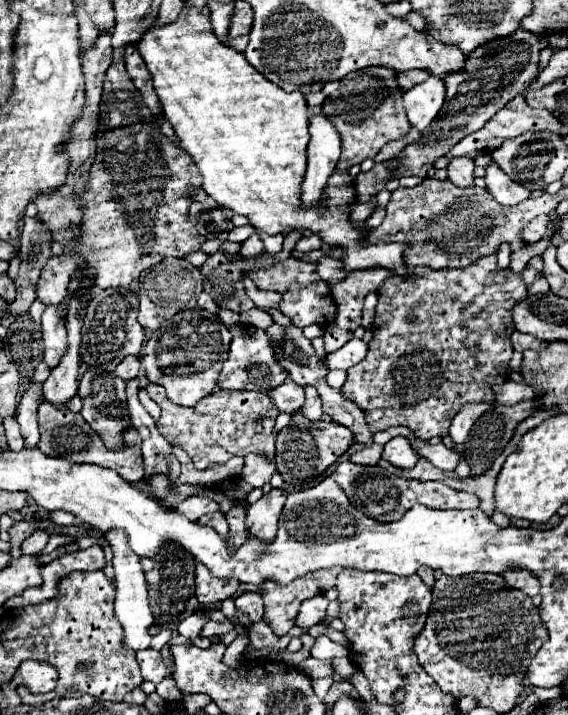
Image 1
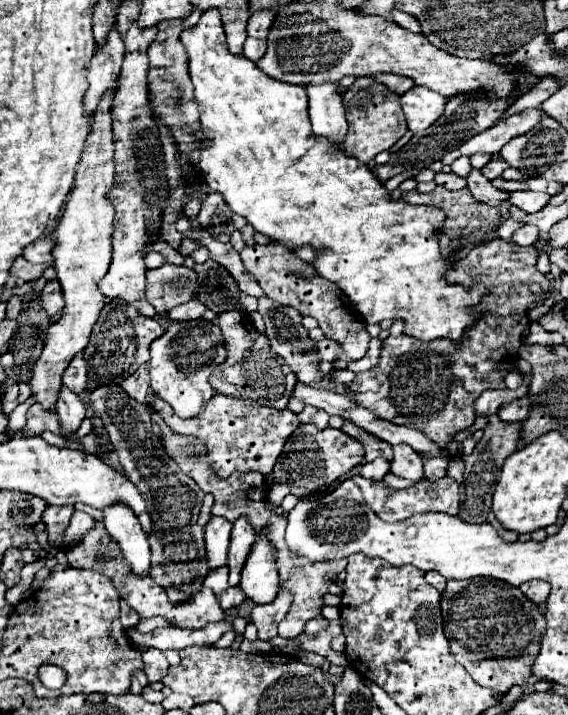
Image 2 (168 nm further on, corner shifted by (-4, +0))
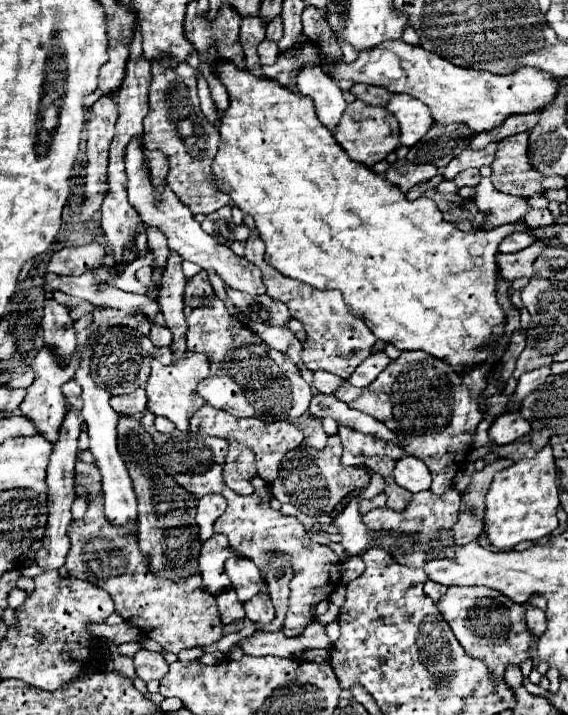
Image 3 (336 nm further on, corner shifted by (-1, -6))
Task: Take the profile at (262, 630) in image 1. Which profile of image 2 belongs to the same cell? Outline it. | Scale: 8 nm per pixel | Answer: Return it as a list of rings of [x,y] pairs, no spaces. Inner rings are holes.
[[[276,596],[272,604],[256,606],[252,610],[252,622],[258,628],[260,640],[272,640],[276,636],[276,628],[280,620],[286,616],[290,604],[292,604],[292,596]]]

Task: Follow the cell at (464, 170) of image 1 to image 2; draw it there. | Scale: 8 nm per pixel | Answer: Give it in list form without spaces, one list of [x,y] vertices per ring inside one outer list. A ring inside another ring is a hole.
[[[472,170],[472,172],[470,172],[470,176],[466,178],[466,182],[468,182],[468,188],[470,188],[472,196],[474,196],[474,198],[478,198],[478,200],[480,200],[480,202],[484,202],[484,204],[498,206],[500,202],[504,202],[504,200],[508,200],[508,198],[510,198],[510,194],[508,194],[508,192],[494,188],[494,186],[492,186],[492,182],[490,182],[488,178],[484,178],[484,176],[482,176],[482,172],[480,172],[480,170]]]

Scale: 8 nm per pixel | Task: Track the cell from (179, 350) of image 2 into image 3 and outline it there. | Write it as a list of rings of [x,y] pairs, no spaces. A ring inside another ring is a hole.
[[[185,350],[185,354],[177,360],[173,360],[173,364],[163,366],[159,360],[151,360],[151,376],[145,384],[147,390],[147,408],[157,414],[157,416],[165,416],[169,418],[177,430],[187,430],[189,428],[189,420],[191,416],[205,404],[205,400],[197,394],[197,384],[209,374],[209,360],[207,356],[199,354],[199,352],[191,352]]]

